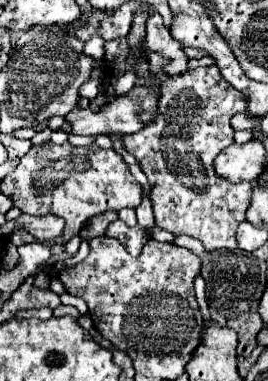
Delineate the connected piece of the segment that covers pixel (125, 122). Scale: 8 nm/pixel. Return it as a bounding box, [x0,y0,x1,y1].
[64,86,158,136]

